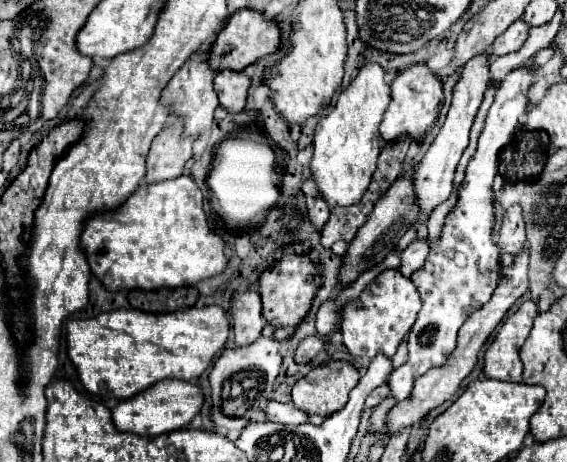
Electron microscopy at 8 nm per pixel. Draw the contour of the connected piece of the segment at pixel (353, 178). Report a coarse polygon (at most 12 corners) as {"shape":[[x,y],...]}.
{"shape":[[360,69],[316,125],[310,173],[330,209],[376,171],[390,87]]}

